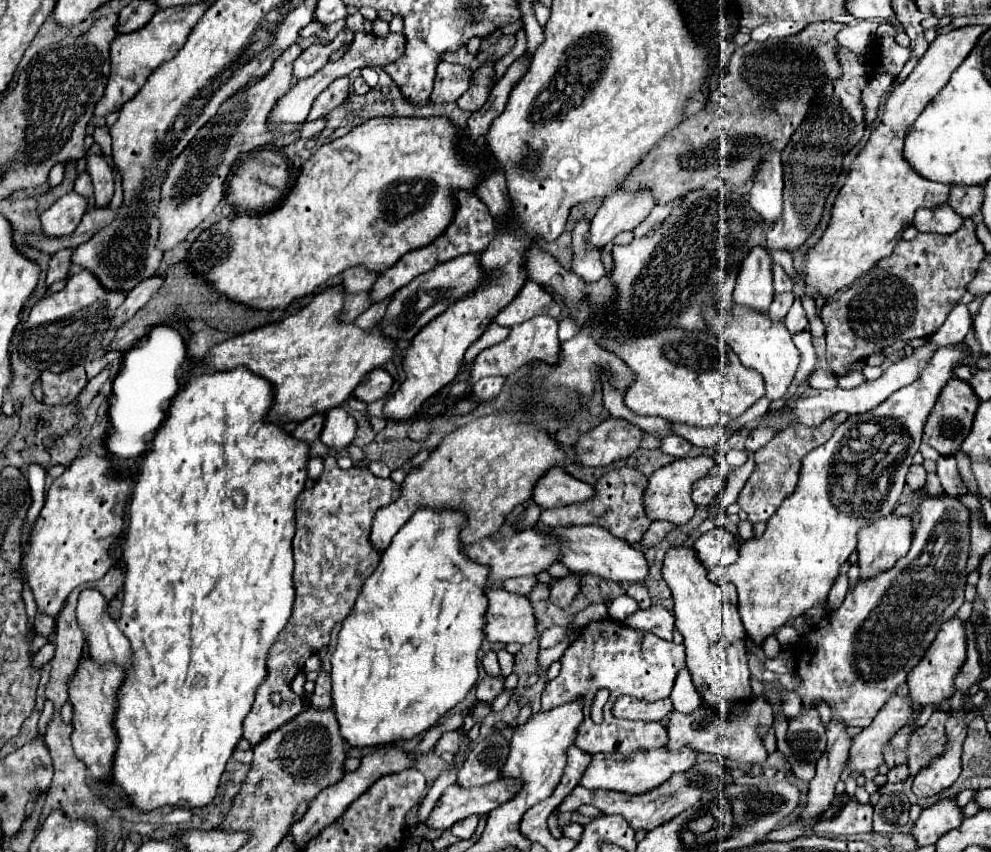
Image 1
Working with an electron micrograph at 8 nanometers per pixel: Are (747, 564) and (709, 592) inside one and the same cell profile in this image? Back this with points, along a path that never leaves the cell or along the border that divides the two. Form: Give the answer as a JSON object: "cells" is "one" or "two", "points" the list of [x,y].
{"cells":"two","points":[[724,583],[730,582],[736,586],[738,613],[740,614],[747,636]]}

